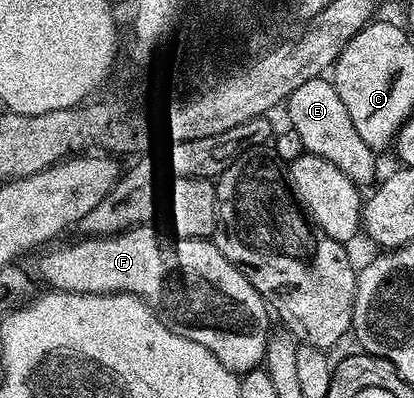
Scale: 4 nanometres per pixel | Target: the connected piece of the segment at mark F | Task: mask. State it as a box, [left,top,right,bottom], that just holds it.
[35,225,273,373]

